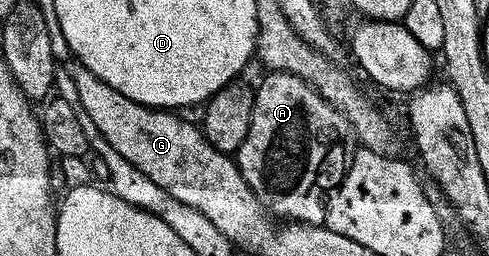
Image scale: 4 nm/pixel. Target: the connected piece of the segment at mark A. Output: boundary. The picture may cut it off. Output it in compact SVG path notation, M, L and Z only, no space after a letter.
M292 73L266 74L260 85L254 86L253 119L249 119L249 135L234 154L241 175L244 176L264 208L279 219L298 219L310 225L322 226L327 219L329 195L339 188L347 174L349 154L356 148L355 129L337 107L330 105L319 90Z

